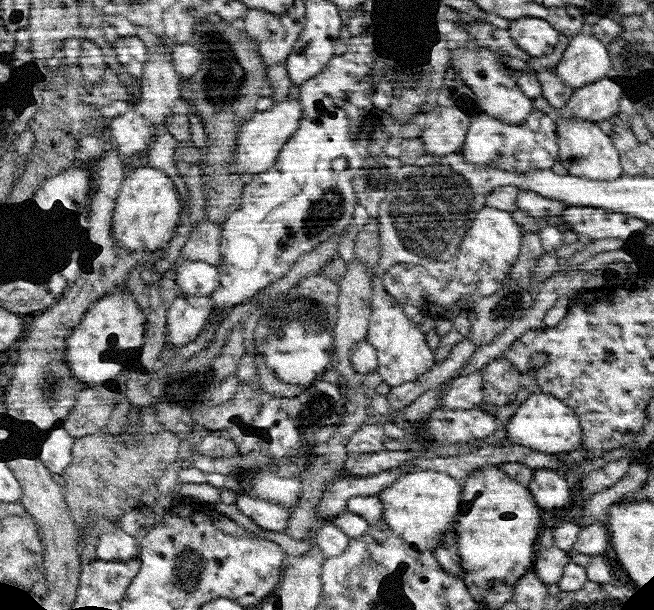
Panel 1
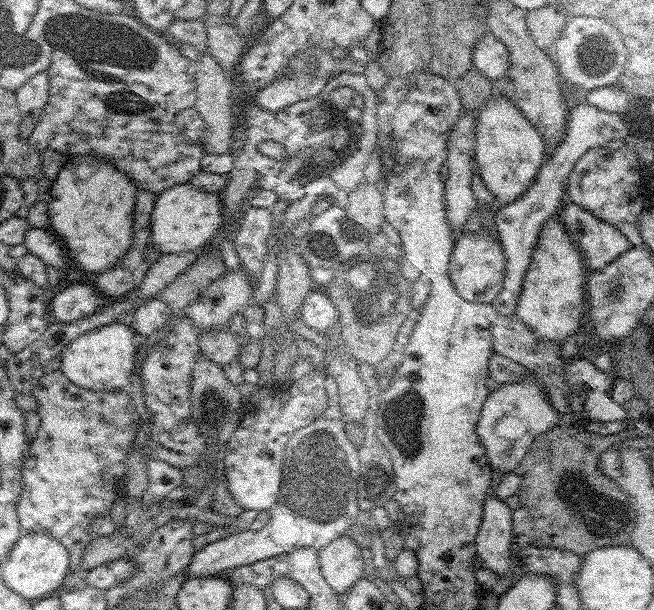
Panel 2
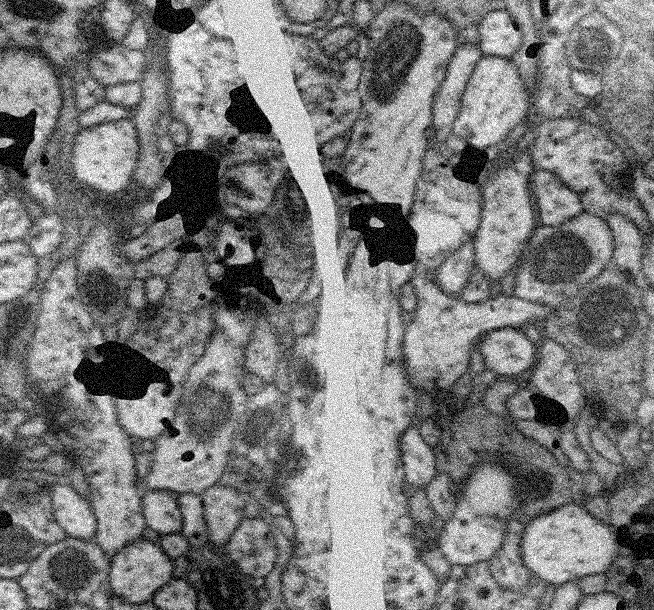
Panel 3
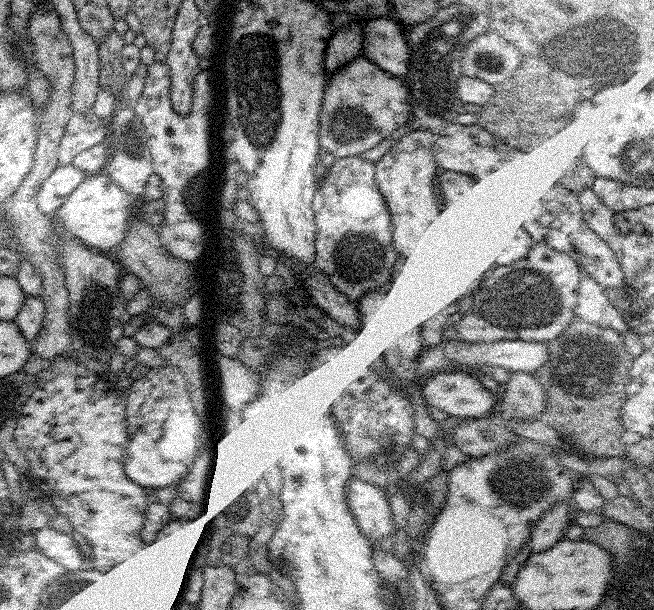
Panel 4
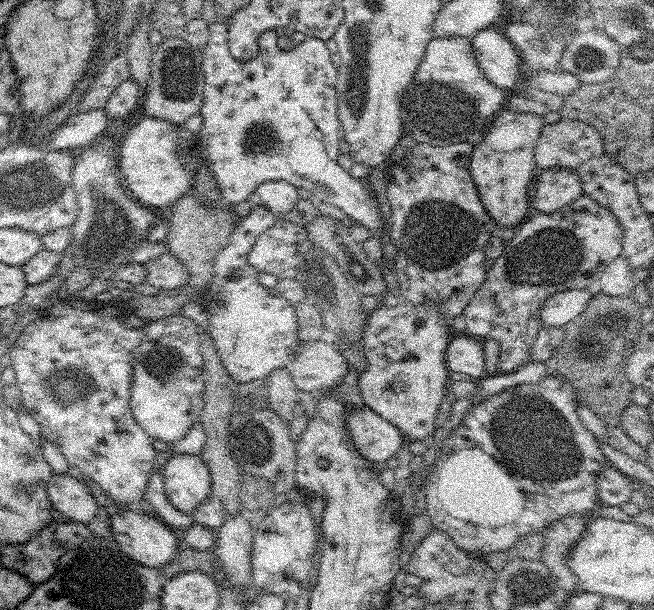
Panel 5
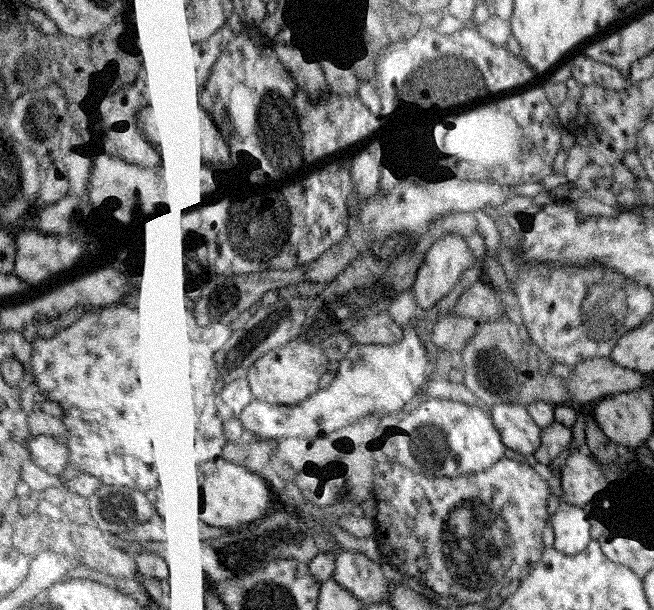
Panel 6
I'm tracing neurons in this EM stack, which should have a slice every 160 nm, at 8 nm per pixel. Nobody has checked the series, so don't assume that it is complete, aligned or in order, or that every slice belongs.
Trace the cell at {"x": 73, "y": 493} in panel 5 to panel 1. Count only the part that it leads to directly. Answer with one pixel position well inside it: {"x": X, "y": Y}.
{"x": 586, "y": 151}

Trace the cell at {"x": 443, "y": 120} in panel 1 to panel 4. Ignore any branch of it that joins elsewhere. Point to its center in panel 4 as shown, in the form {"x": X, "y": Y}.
{"x": 220, "y": 584}

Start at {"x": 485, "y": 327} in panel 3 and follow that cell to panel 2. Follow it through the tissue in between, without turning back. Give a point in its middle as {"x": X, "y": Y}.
{"x": 517, "y": 413}

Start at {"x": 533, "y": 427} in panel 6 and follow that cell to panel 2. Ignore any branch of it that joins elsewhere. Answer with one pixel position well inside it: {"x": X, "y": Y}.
{"x": 291, "y": 595}

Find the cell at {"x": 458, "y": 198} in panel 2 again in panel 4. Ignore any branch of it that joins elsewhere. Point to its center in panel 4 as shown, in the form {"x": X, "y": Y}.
{"x": 346, "y": 44}

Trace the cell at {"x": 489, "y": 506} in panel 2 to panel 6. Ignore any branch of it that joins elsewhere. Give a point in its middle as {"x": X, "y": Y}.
{"x": 449, "y": 256}

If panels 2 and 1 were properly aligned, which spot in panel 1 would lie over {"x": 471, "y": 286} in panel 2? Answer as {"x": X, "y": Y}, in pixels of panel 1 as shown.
{"x": 196, "y": 270}

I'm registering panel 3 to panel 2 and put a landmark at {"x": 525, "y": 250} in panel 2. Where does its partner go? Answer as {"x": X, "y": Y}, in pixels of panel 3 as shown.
{"x": 484, "y": 212}

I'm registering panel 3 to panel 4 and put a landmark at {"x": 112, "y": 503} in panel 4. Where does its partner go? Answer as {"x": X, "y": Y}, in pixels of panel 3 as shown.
{"x": 113, "y": 458}

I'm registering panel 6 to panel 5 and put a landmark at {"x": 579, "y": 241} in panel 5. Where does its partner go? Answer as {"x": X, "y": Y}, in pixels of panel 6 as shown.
{"x": 255, "y": 91}

